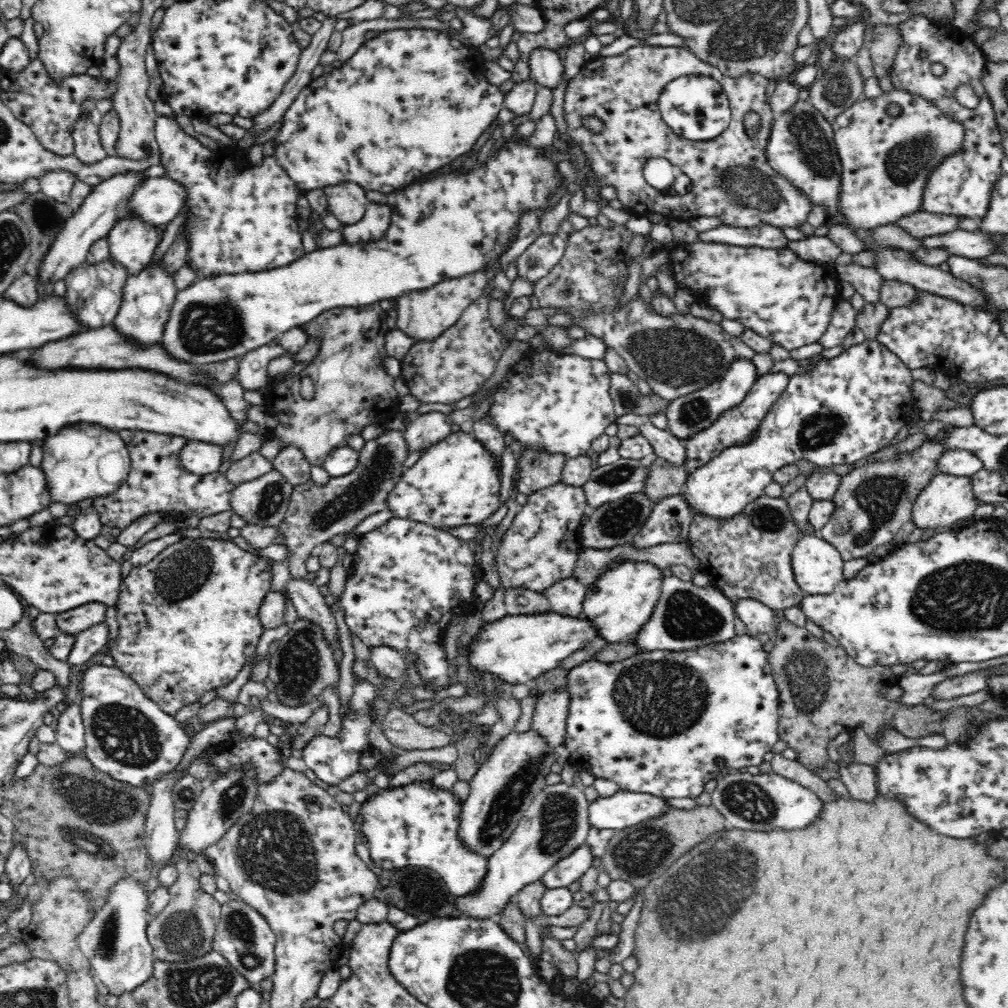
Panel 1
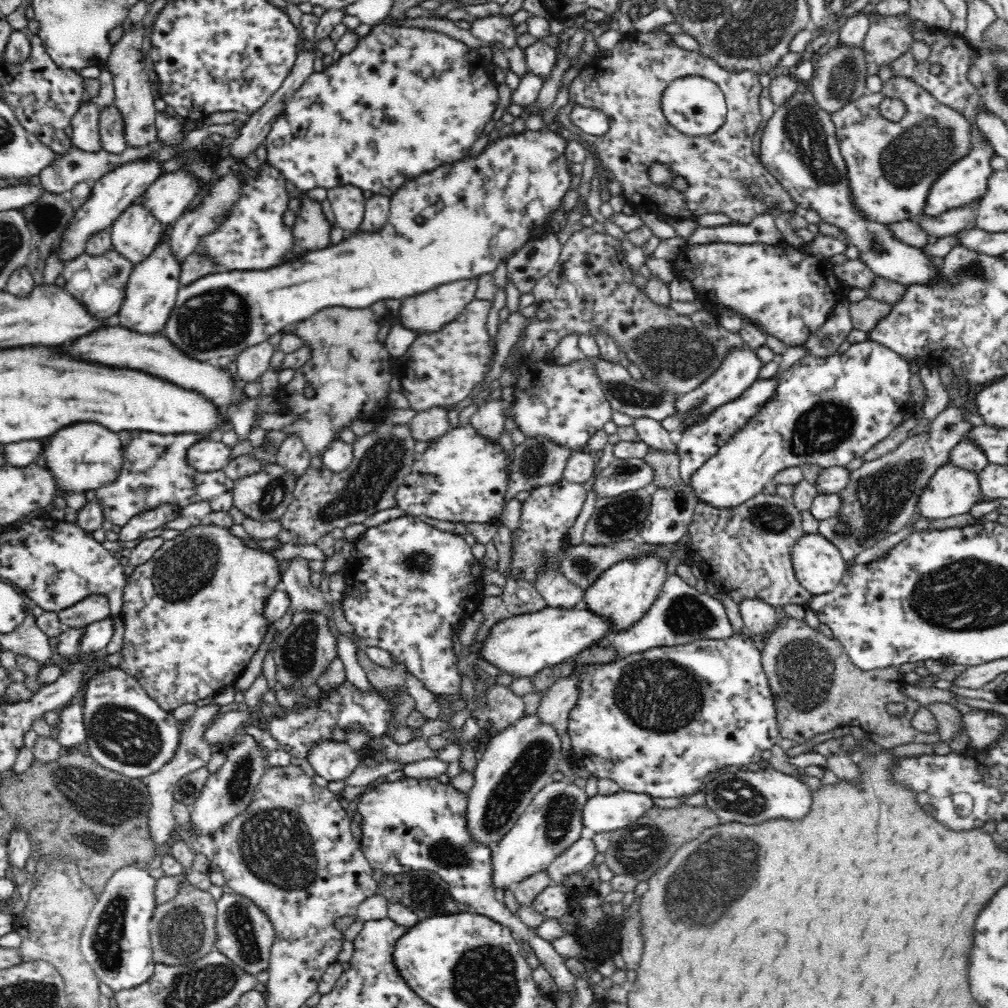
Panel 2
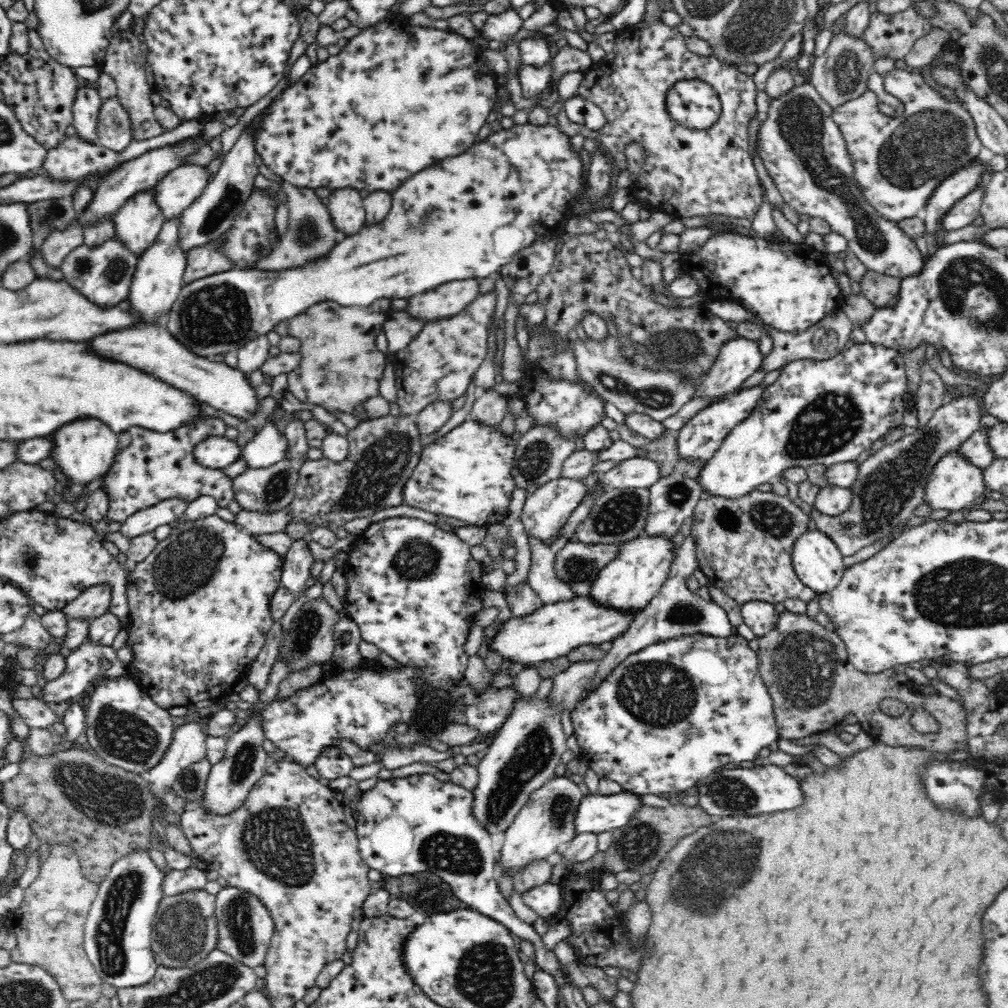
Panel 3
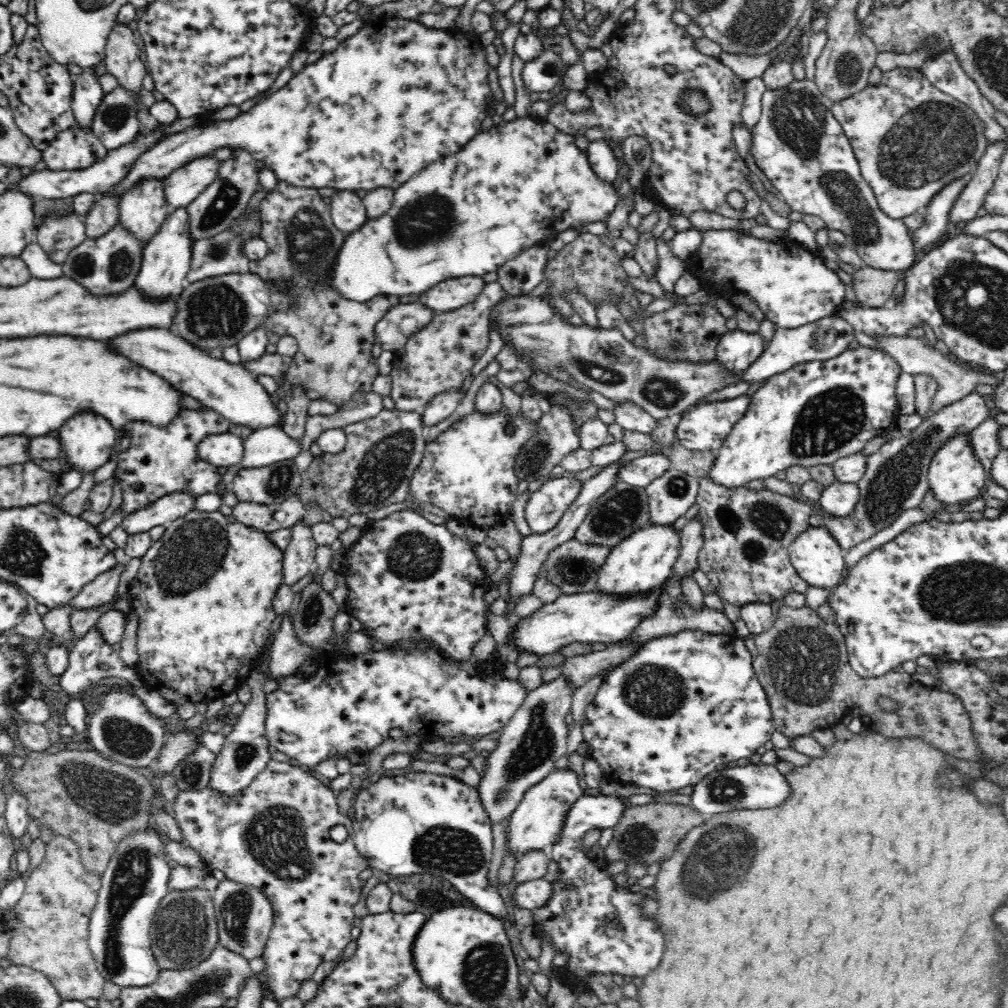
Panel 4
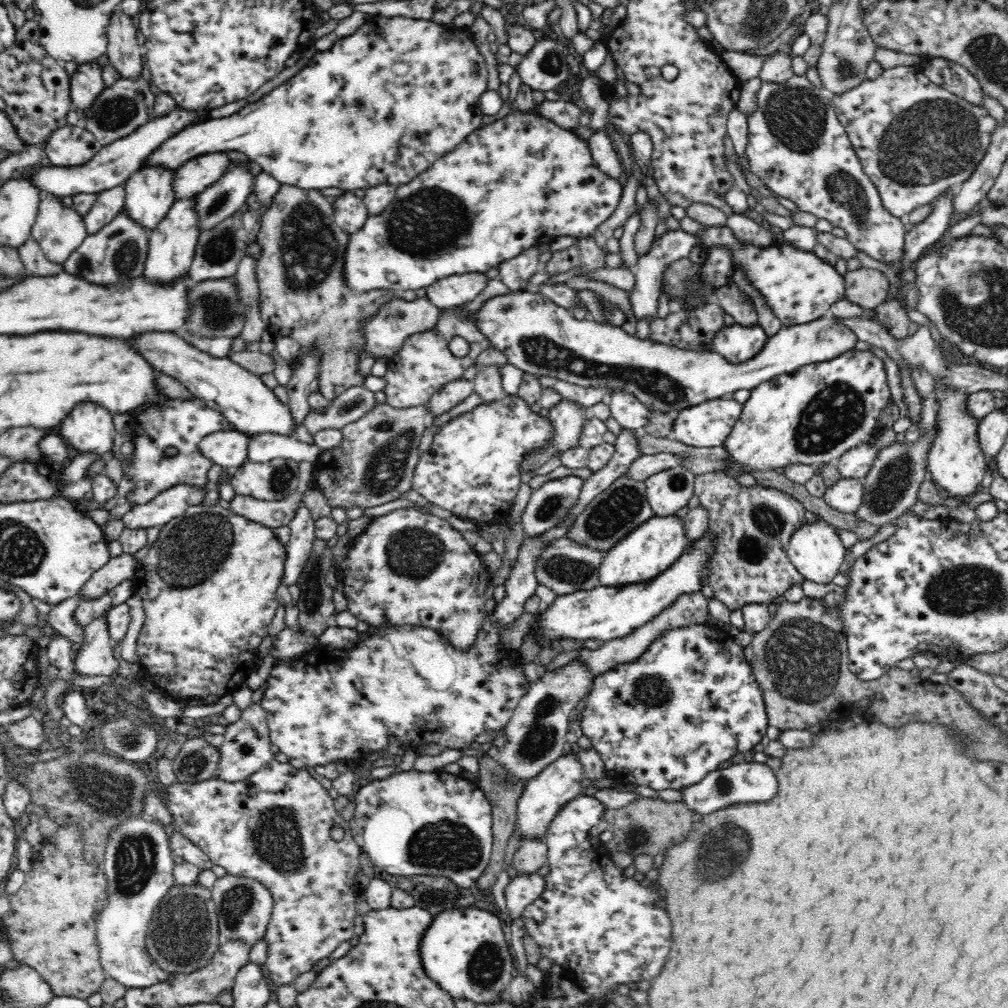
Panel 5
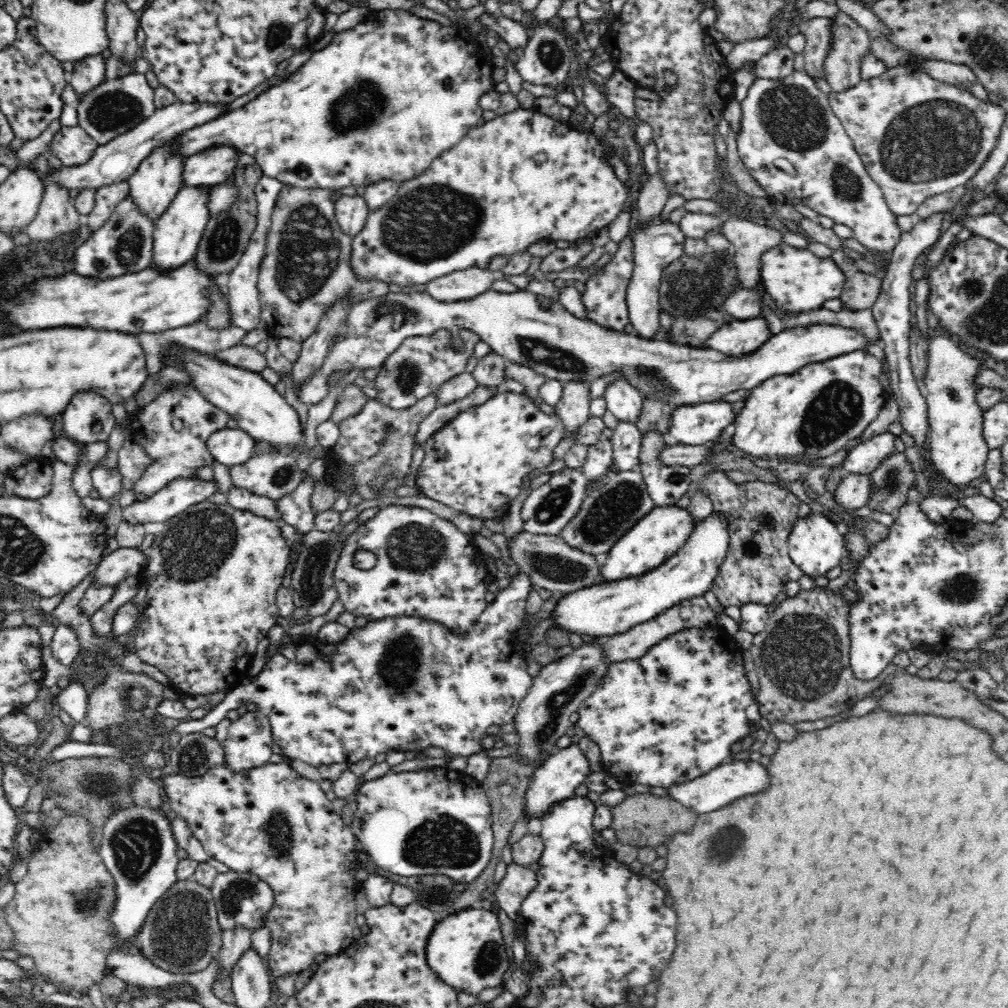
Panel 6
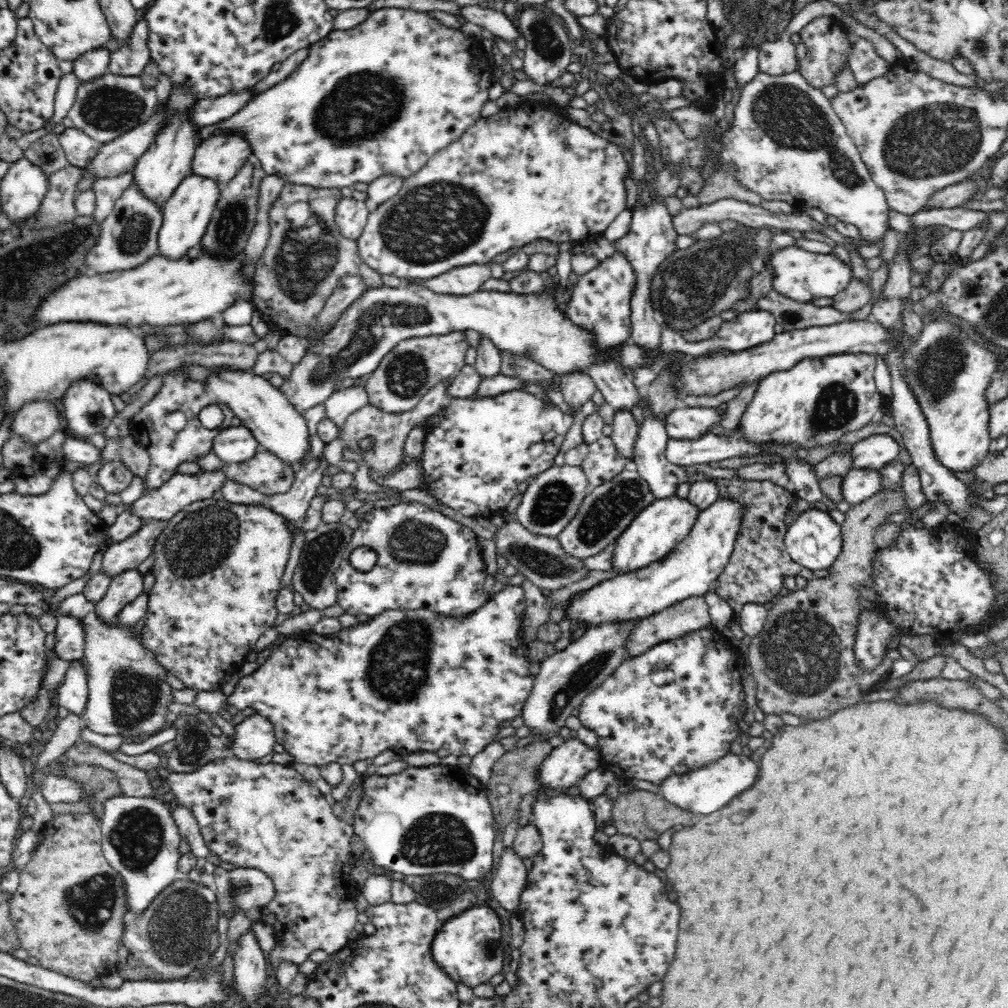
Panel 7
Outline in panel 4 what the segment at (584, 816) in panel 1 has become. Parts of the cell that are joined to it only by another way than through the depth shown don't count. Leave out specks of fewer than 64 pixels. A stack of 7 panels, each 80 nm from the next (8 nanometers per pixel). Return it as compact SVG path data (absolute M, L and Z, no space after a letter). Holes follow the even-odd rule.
M573 765L570 771L556 770L550 773L542 782L532 785L527 790L512 813L508 824L506 838L506 852L518 860L528 851L543 851L546 846L556 844L564 834L564 822L568 818L568 811L575 802L584 795L583 789L578 783L578 771L580 769Z

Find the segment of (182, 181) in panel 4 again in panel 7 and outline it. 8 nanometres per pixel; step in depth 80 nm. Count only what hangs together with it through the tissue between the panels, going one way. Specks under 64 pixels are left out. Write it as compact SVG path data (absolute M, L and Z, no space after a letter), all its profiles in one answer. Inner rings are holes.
M216 135L194 150L188 175L228 182L250 156L242 135Z

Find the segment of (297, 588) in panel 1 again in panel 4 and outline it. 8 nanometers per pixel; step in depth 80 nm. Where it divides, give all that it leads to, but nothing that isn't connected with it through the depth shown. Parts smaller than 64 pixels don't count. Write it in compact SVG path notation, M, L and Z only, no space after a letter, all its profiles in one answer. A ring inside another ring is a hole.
M296 523L291 526L292 538L283 551L282 584L291 587L315 567L316 541L310 527Z

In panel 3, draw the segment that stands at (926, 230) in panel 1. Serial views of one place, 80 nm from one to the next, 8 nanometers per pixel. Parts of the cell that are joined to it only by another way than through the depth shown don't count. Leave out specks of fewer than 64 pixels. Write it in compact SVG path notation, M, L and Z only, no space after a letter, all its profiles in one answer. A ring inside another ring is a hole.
M984 184L980 185L976 190L956 202L951 210L942 218L942 231L961 230L965 226L972 225L973 221L980 215L980 207L984 196Z

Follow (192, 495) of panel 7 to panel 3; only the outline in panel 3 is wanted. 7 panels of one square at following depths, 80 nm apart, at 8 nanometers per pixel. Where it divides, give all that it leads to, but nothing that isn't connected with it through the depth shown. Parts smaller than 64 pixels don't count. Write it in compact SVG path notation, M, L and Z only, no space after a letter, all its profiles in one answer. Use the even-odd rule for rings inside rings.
M174 498L140 509L121 524L119 531L129 540L146 533L153 533L158 526L178 520L184 514L187 503L185 500Z

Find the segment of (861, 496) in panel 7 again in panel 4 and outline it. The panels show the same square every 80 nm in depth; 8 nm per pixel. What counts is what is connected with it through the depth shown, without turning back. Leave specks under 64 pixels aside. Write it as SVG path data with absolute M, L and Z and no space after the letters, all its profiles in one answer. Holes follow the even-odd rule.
M835 481L823 488L822 495L818 498L818 506L830 515L847 516L856 506L860 496L856 483L841 484Z

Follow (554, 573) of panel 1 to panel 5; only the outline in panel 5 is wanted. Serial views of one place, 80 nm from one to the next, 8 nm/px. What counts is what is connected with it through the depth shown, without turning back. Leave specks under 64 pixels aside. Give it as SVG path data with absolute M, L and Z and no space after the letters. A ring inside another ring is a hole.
M576 476L550 479L532 495L522 516L523 531L540 536L560 524L580 495L583 480Z

